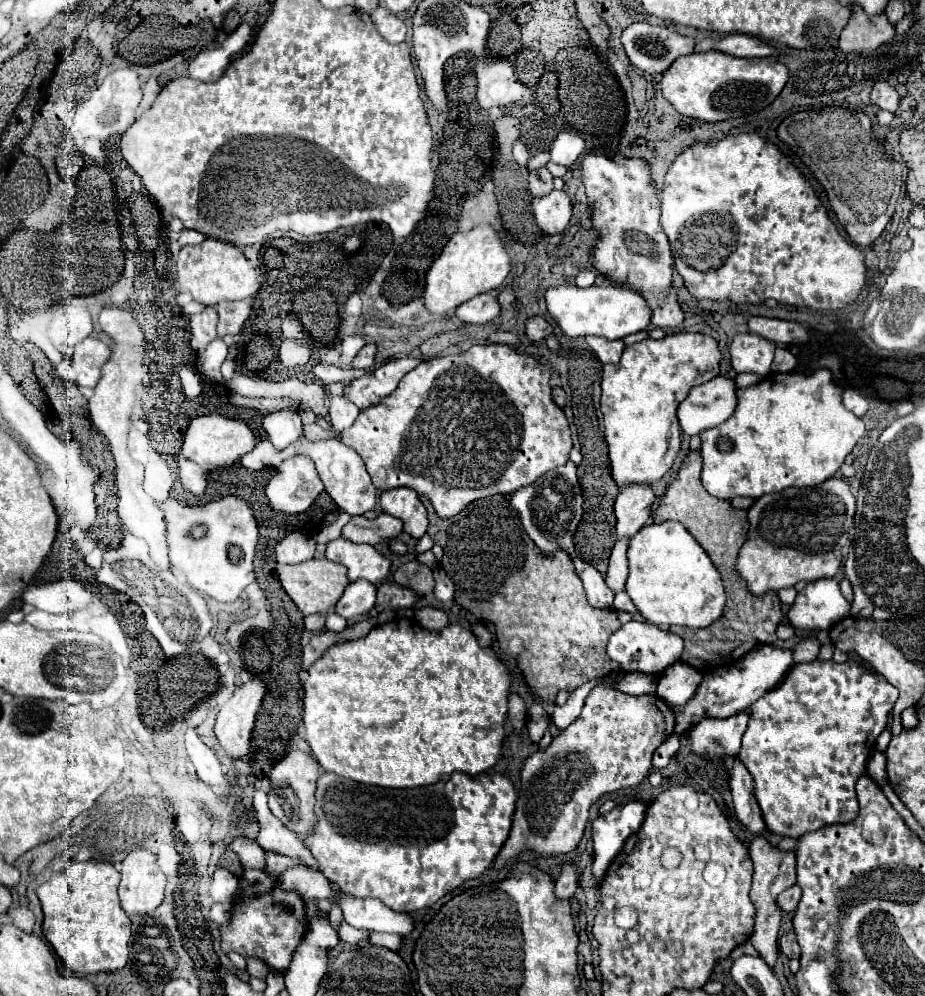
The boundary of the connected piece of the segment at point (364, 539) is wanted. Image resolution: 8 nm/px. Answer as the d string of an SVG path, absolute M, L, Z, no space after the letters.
M386 513L378 515L372 521L368 521L366 517L354 517L342 529L344 539L348 539L352 543L368 543L372 547L376 547L388 539L396 539L400 533L402 533L400 519L386 515Z

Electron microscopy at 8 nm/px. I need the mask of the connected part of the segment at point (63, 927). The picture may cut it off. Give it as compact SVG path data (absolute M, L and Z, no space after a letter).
M70 861L70 865L38 887L44 911L42 931L68 969L80 977L100 971L120 971L128 961L130 917L118 899L120 873L110 863Z

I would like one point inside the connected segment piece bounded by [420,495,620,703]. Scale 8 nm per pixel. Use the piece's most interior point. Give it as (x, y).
(537, 603)

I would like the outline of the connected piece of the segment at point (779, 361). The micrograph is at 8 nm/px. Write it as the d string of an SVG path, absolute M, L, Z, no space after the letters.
M778 347L778 349L776 349L774 363L772 363L772 371L776 371L776 373L784 373L784 371L792 371L794 367L796 367L796 357L794 357L788 349Z

